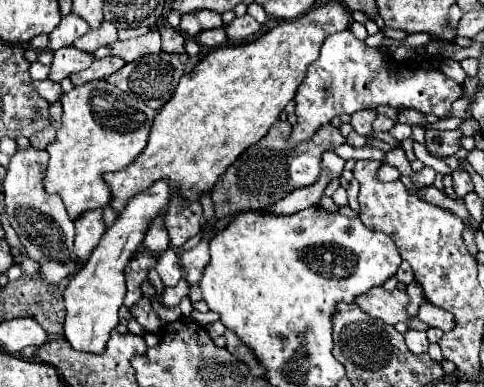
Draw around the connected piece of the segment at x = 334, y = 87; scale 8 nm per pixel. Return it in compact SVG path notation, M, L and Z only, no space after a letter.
M349 30L337 32L323 42L319 58L309 66L305 80L297 88L297 124L293 126L291 146L311 138L319 126L329 124L335 116L355 114L359 110L377 110L377 106L391 106L395 110L411 108L423 114L435 114L443 120L451 116L451 104L461 98L461 94L463 86L447 78L441 70L413 68L395 62L381 54L379 48L371 48L357 40Z

